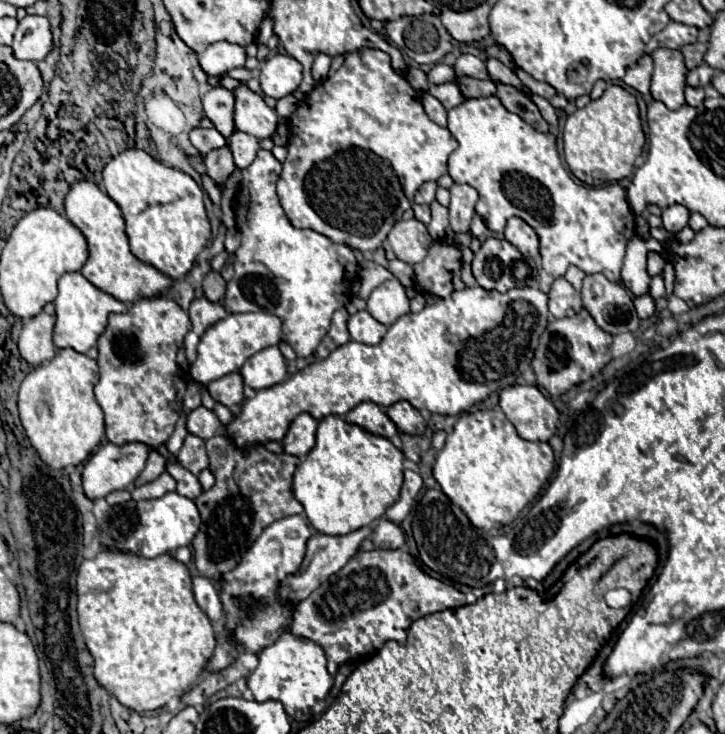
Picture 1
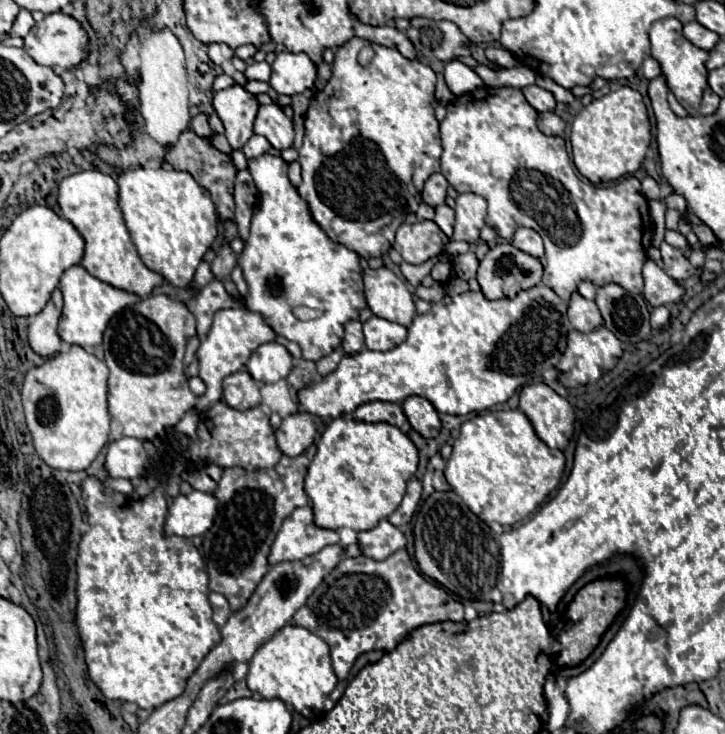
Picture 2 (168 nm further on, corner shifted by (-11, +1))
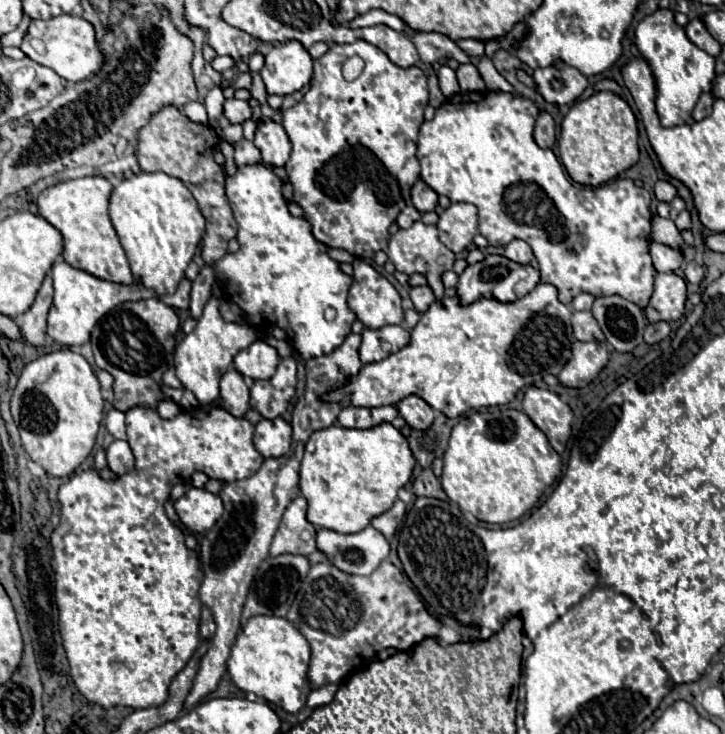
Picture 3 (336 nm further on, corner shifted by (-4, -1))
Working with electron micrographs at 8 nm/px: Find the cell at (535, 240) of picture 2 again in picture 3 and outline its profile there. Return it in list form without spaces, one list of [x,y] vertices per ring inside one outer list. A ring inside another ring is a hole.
[[[513,239],[507,247],[505,247],[505,257],[515,261],[515,263],[521,263],[521,265],[529,265],[533,261],[533,251],[531,247],[521,241],[521,239]]]

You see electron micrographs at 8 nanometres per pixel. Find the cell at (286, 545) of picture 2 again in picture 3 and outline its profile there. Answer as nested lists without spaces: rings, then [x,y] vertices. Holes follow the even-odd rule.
[[[303,495],[295,497],[285,509],[281,525],[271,543],[271,557],[281,553],[293,555],[311,555],[315,551],[315,529],[305,519],[307,501]]]

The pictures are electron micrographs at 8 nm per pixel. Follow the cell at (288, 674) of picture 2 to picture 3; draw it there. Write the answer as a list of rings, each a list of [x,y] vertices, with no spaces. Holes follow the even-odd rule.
[[[255,615],[241,627],[231,647],[227,673],[241,691],[251,691],[289,713],[297,713],[305,707],[305,701],[311,693],[307,681],[309,657],[309,643],[287,619],[273,615]]]

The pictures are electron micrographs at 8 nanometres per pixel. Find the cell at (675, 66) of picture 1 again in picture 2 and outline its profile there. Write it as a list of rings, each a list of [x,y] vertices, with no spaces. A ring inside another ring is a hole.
[[[678,19],[656,21],[650,29],[650,43],[652,43],[652,57],[660,63],[662,75],[666,77],[670,91],[676,95],[678,103],[688,111],[688,115],[698,115],[702,91],[708,87],[706,83],[708,69],[704,67],[708,53],[682,37],[682,23]]]

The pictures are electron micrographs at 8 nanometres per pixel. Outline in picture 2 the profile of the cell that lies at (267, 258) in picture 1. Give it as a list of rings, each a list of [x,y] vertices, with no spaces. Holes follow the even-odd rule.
[[[266,153],[248,161],[248,171],[258,189],[258,203],[252,215],[250,239],[238,257],[248,283],[244,305],[254,313],[262,313],[278,335],[296,341],[304,359],[318,361],[340,345],[344,323],[358,319],[358,313],[366,307],[360,255],[328,239],[312,221],[306,213],[306,201],[288,179],[288,163],[282,157]],[[296,305],[310,307],[308,321],[292,313]]]

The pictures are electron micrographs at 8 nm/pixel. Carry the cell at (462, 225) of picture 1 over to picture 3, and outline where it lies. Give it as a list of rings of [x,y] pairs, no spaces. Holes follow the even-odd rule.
[[[453,203],[437,221],[441,243],[453,253],[463,253],[477,235],[477,207]]]

